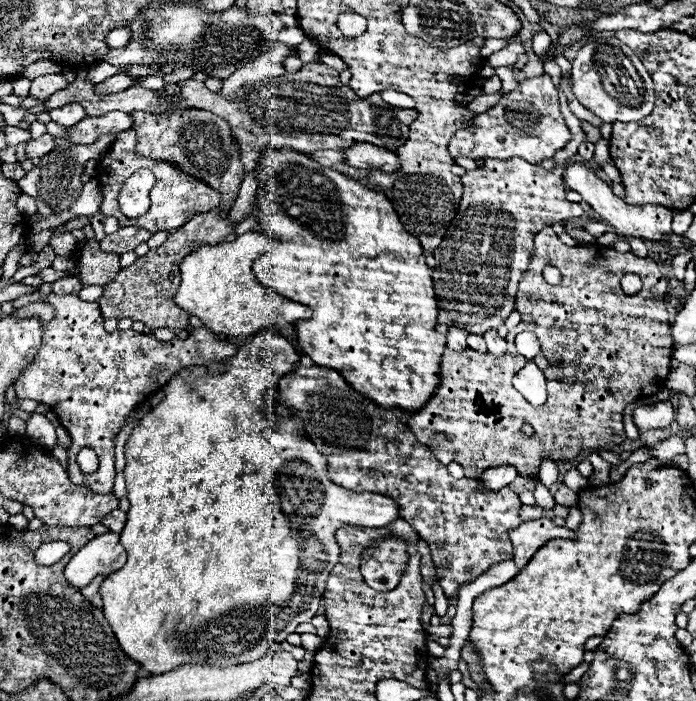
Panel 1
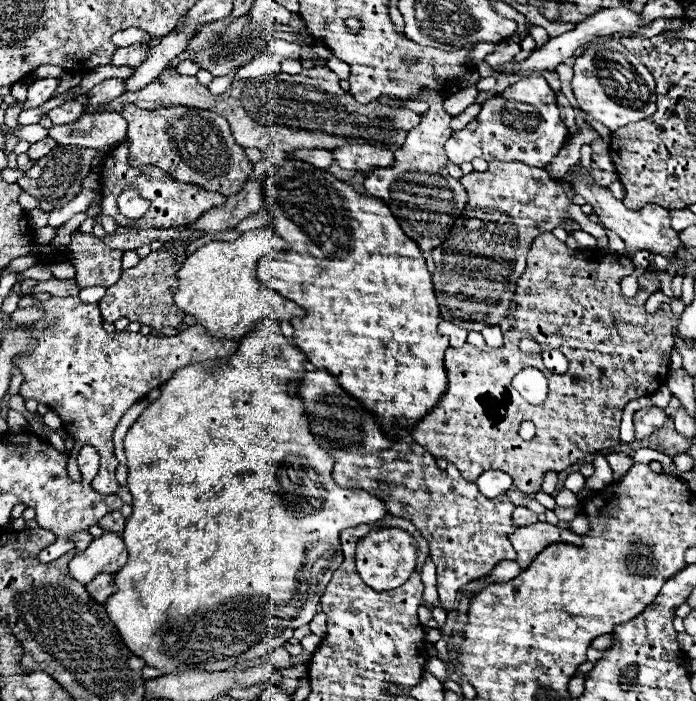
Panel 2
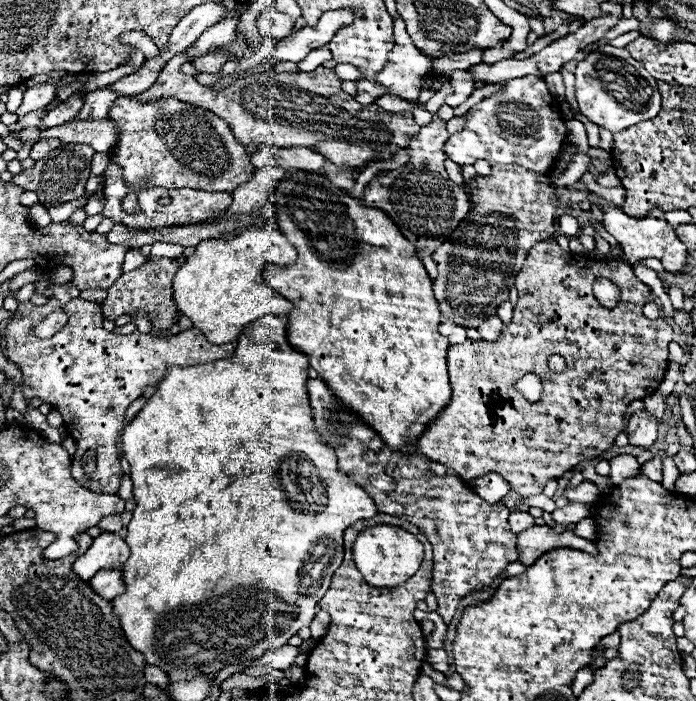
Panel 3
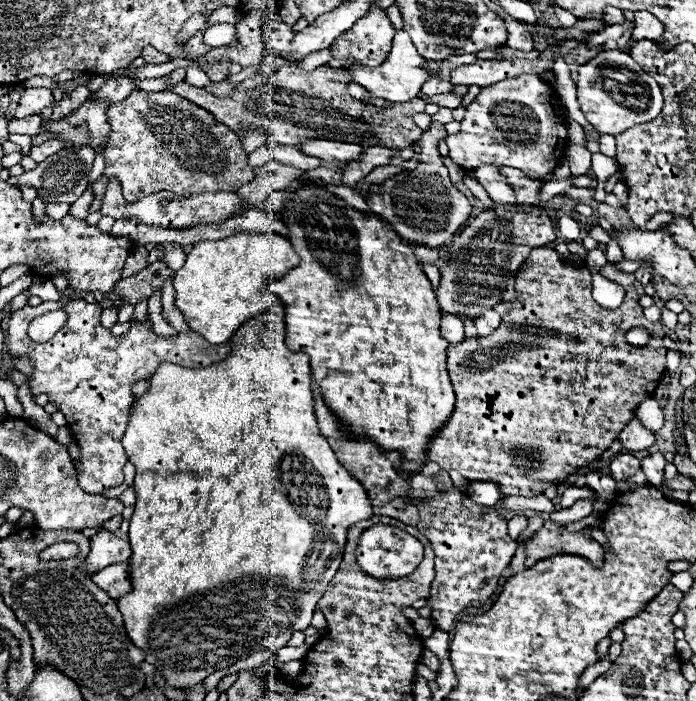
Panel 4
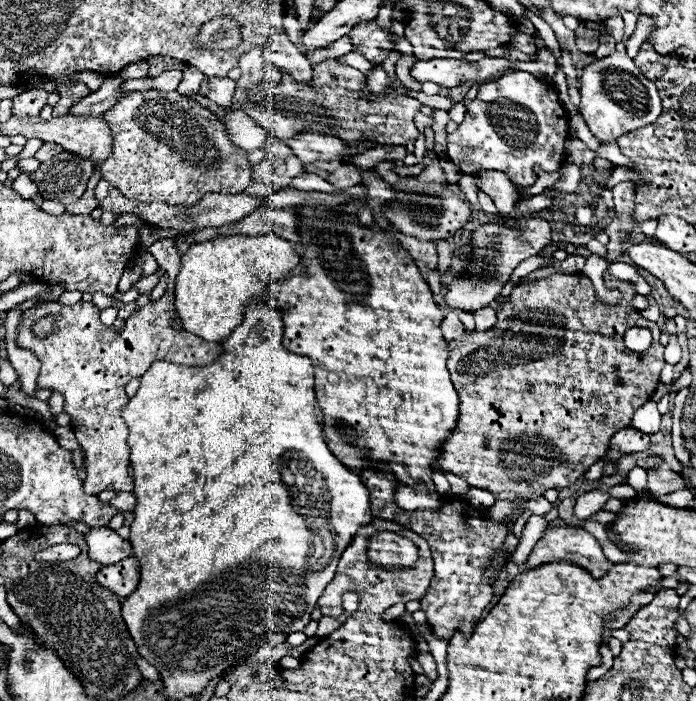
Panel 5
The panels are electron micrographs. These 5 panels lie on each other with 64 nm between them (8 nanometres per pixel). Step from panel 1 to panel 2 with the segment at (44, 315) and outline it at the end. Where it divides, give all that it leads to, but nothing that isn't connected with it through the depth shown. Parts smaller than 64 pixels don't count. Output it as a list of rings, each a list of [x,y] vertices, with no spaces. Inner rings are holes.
[[[24,308],[24,310],[16,310],[10,314],[10,320],[16,324],[26,324],[26,322],[36,322],[44,316],[42,310],[38,308]]]

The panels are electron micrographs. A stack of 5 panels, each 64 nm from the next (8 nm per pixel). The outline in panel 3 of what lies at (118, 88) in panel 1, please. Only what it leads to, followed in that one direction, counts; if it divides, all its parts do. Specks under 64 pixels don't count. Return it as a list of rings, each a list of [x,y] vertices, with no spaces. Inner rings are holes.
[[[108,86],[100,88],[96,92],[88,92],[84,106],[82,106],[80,114],[76,116],[76,120],[104,120],[116,98],[118,96]]]

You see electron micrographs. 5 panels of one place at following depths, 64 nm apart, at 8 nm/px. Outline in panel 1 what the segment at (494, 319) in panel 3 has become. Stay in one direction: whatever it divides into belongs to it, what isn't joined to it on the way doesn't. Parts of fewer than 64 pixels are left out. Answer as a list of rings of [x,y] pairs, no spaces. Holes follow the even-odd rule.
[[[496,328],[488,330],[488,332],[484,334],[484,340],[486,340],[486,344],[488,344],[490,354],[494,354],[494,356],[504,356],[504,352],[506,352],[506,342],[504,342],[502,336],[498,336]]]

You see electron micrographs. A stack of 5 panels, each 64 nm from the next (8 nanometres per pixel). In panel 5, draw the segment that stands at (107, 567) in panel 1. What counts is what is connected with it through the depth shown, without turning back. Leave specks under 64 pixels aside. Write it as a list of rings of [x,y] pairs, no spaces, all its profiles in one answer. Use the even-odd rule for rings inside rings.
[[[90,528],[90,532],[84,534],[84,540],[88,544],[88,556],[96,562],[102,562],[104,566],[116,564],[132,556],[130,542],[124,540],[120,534],[116,534],[116,530]]]

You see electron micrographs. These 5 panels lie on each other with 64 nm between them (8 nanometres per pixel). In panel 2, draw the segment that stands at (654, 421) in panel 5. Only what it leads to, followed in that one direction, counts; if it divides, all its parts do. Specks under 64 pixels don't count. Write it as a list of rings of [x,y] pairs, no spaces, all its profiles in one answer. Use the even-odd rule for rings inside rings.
[[[662,386],[656,394],[652,394],[652,396],[650,396],[650,402],[652,402],[652,406],[666,408],[666,406],[668,406],[668,402],[670,402],[670,398],[672,398],[672,392],[670,392],[666,386]]]

